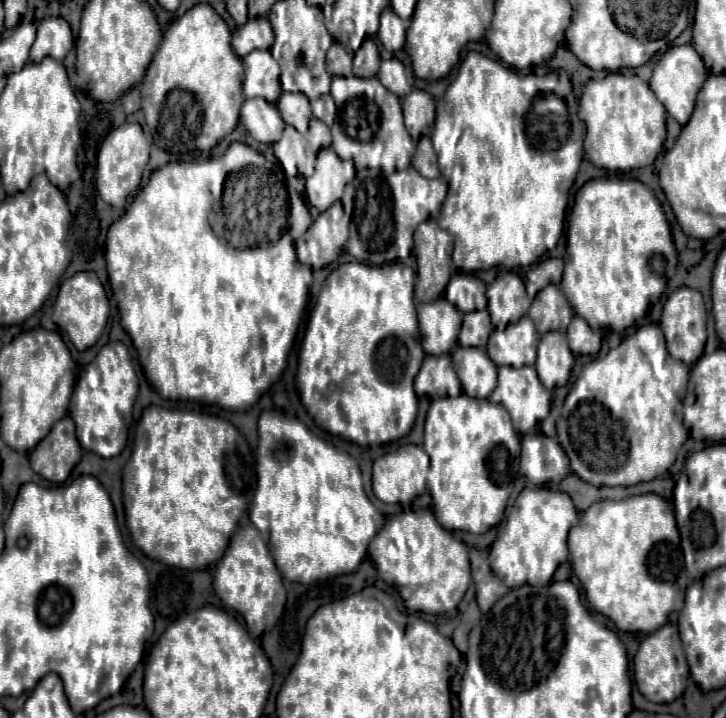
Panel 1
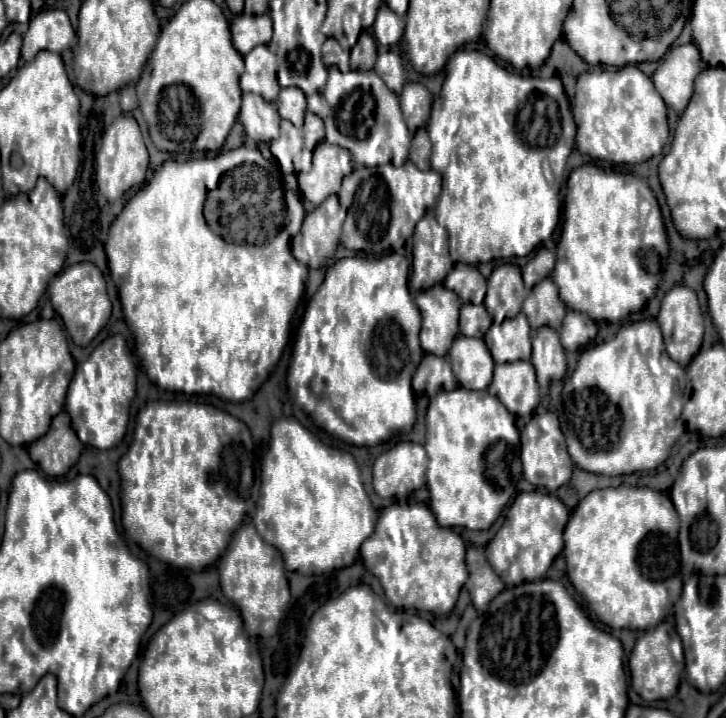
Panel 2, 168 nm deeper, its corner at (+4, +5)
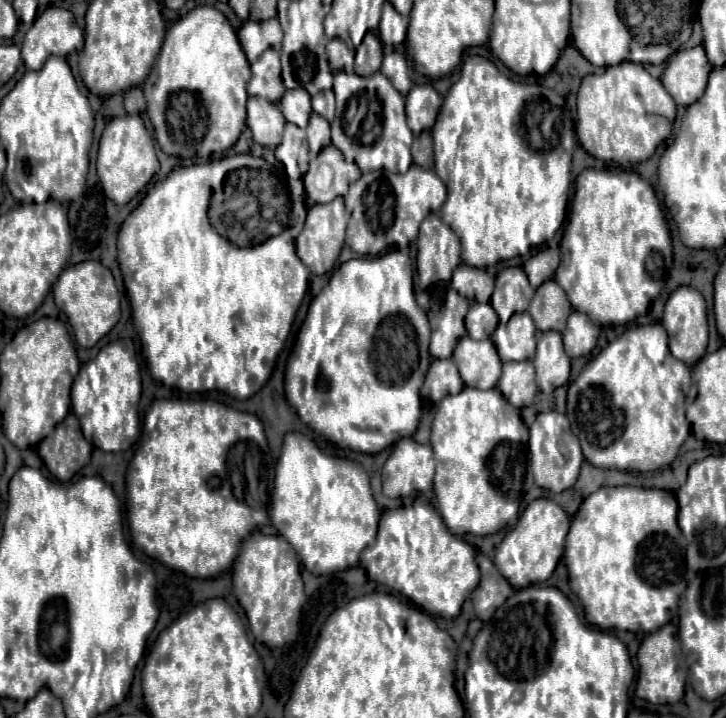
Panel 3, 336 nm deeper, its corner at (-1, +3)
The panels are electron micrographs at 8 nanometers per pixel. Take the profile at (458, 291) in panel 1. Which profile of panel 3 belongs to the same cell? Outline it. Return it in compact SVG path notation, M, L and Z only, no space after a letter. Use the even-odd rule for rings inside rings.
M461 263L455 269L453 279L451 279L451 285L463 297L467 297L469 303L487 303L493 293L493 283L495 283L495 279L491 275L487 275L487 271L465 265L465 263Z

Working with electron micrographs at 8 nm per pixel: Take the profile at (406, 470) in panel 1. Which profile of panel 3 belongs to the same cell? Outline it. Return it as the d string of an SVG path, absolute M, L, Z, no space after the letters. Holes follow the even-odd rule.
M411 437L395 443L393 453L383 465L383 495L409 497L415 491L431 491L435 475L435 457L429 445L421 445Z

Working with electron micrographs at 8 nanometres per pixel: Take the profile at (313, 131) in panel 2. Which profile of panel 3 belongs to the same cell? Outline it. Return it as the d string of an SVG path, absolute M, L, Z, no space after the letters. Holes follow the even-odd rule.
M313 113L307 125L307 141L309 141L309 151L311 157L315 157L323 147L331 145L331 137L329 137L329 123L327 119L323 119L321 115Z

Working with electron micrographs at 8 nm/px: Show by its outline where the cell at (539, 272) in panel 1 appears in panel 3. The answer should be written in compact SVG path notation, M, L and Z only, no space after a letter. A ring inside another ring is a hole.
M547 247L547 249L541 249L537 251L525 265L525 273L529 277L529 283L531 287L539 287L543 281L549 281L553 279L555 271L559 267L559 249L557 247Z

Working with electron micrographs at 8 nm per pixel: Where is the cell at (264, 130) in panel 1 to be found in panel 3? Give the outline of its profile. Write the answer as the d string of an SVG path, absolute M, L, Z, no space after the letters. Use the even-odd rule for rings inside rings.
M249 97L247 127L253 131L253 141L275 149L283 139L285 119L279 107L263 97Z

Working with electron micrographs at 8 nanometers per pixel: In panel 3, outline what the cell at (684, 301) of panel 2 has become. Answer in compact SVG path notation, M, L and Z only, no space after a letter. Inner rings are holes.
M679 287L671 293L671 297L665 303L665 315L663 315L663 327L669 333L669 349L673 357L687 365L695 365L707 349L707 315L706 302L703 295L693 287Z

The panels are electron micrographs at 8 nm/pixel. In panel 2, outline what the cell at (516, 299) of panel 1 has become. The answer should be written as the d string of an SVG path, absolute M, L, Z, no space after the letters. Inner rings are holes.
M506 263L492 271L488 279L488 293L484 305L494 319L502 321L520 313L526 295L528 291L524 287L520 267Z

